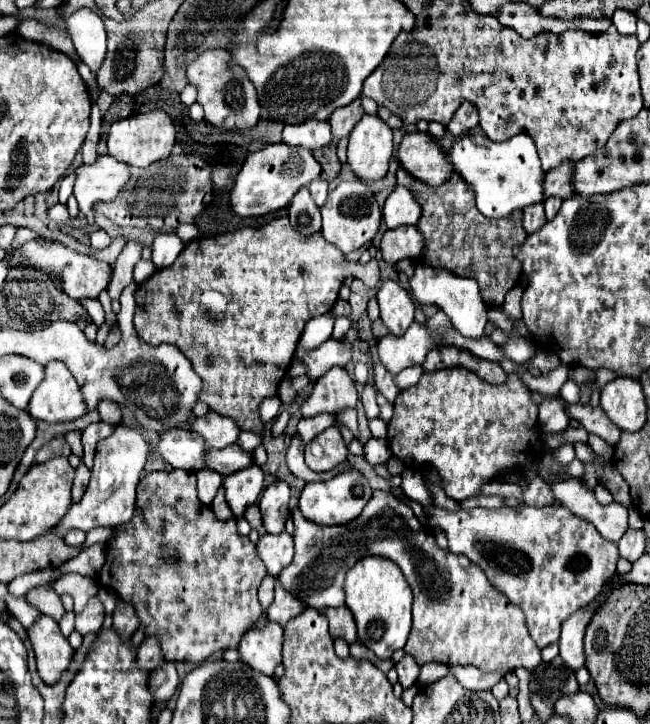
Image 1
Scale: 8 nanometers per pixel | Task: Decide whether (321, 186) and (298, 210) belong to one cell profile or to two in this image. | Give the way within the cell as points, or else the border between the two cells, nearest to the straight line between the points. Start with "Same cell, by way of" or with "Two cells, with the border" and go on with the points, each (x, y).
Two cells, with the border (308, 186), (313, 201), (315, 201), (315, 203), (320, 208)

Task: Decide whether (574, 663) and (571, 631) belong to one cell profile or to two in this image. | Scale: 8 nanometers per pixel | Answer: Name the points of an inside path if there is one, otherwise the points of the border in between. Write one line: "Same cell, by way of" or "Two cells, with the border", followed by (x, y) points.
Same cell, by way of (575, 647)

